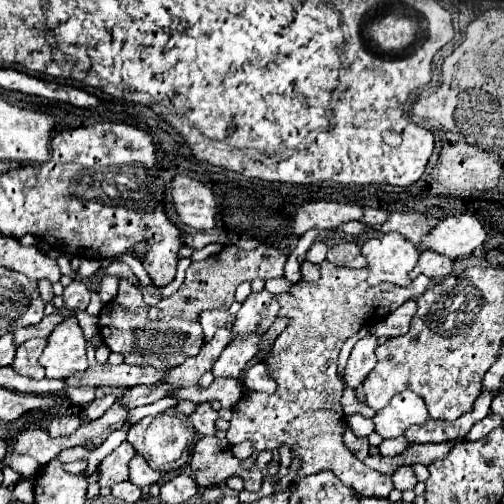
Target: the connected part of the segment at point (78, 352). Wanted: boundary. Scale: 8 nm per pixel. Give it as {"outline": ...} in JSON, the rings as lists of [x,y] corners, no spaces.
{"outline":[[[68,316],[54,328],[40,356],[40,364],[46,370],[46,378],[58,380],[66,380],[74,376],[74,372],[88,368],[84,332],[74,316]]]}

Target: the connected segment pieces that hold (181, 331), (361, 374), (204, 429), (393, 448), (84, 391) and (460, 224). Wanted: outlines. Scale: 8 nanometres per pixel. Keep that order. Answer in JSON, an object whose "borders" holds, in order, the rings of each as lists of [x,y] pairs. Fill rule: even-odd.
{"borders":[[[[260,242],[254,250],[240,250],[236,246],[224,246],[222,250],[203,261],[192,261],[186,270],[184,284],[174,296],[164,298],[156,306],[148,306],[142,300],[140,288],[120,278],[118,296],[108,302],[100,312],[100,334],[104,344],[112,352],[120,352],[126,364],[134,366],[154,366],[154,368],[174,368],[186,358],[196,356],[202,348],[202,328],[200,314],[212,308],[232,306],[234,292],[238,284],[255,279],[267,281],[280,278],[284,272],[288,256],[269,243]]],[[[372,334],[356,342],[356,346],[352,348],[352,354],[348,358],[348,364],[344,368],[346,388],[356,390],[364,382],[364,378],[374,370],[374,366],[376,366],[374,350],[376,350],[376,336],[372,336]]],[[[208,402],[200,404],[196,408],[196,412],[190,416],[196,432],[204,434],[204,436],[216,436],[216,420],[218,420],[218,412],[212,410],[212,406]]],[[[400,436],[400,438],[390,438],[390,440],[382,440],[382,444],[378,446],[378,450],[380,450],[382,456],[400,454],[400,452],[404,452],[406,448],[408,448],[408,444],[406,444],[404,436]]],[[[84,386],[84,388],[66,388],[64,394],[76,406],[86,406],[95,399],[95,389],[88,388],[88,386]]],[[[448,216],[424,236],[420,252],[434,250],[456,260],[460,256],[470,256],[478,246],[484,244],[484,240],[486,232],[474,216]]]]}

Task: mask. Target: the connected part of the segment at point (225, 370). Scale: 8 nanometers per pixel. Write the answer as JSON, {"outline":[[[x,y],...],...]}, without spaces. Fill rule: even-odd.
{"outline":[[[248,336],[246,340],[236,340],[228,344],[212,366],[214,378],[238,378],[248,360],[256,354],[260,340],[262,336]]]}

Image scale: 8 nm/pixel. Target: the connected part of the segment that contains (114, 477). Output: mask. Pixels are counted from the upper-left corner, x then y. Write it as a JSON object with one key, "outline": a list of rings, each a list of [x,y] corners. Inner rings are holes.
{"outline":[[[122,442],[112,454],[108,454],[100,464],[100,488],[128,480],[128,462],[132,456],[136,456],[136,450],[128,442]]]}

